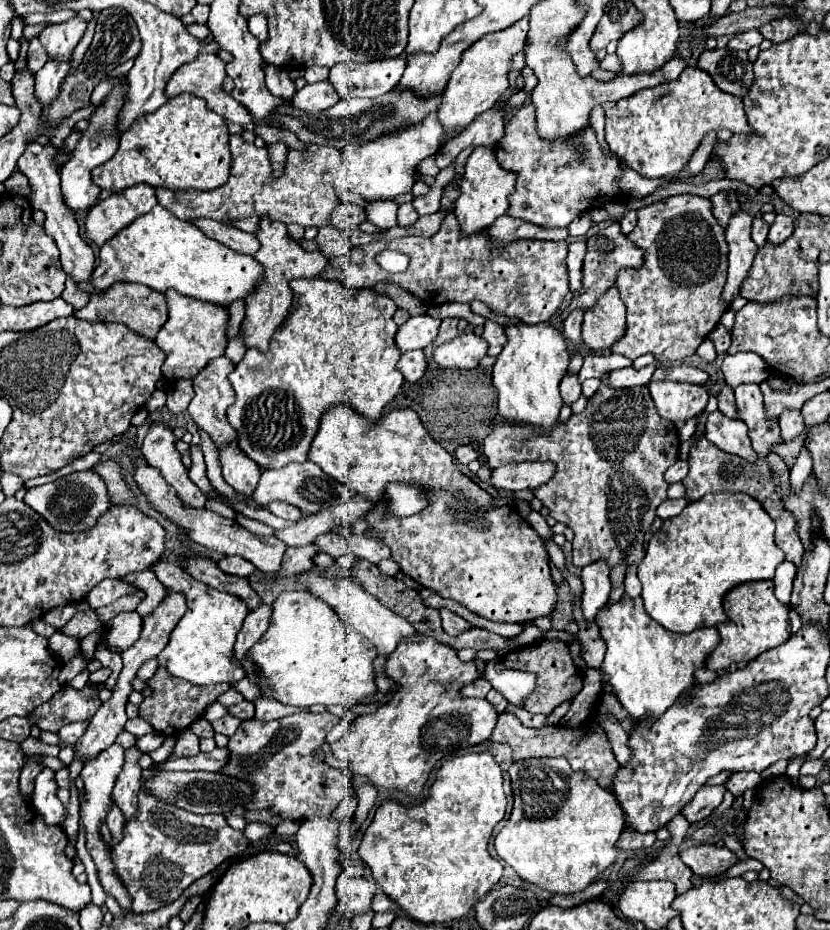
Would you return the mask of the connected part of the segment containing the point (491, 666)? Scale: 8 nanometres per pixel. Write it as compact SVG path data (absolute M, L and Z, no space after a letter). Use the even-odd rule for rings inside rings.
M495 658L485 664L483 678L489 680L491 686L497 692L501 692L511 704L517 706L523 706L525 696L529 696L529 692L533 692L535 686L535 674L505 668L501 658Z

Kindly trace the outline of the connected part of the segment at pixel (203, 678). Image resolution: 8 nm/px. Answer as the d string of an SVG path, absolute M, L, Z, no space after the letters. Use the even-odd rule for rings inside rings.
M159 558L151 570L155 572L157 580L173 590L183 592L187 596L187 612L177 622L175 630L171 632L171 638L167 646L157 656L159 666L165 666L171 674L177 678L183 678L193 684L217 684L217 682L237 682L245 676L245 670L233 662L233 642L237 636L237 630L241 628L241 622L245 620L249 608L247 604L227 592L219 592L203 582L197 582L189 574L185 574L177 564Z

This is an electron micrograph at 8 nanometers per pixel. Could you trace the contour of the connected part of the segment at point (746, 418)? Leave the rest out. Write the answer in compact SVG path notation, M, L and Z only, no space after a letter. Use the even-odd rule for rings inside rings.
M743 384L735 388L737 398L737 420L745 422L749 428L751 446L759 458L767 458L773 452L775 444L781 444L777 418L767 416L763 394L757 384Z

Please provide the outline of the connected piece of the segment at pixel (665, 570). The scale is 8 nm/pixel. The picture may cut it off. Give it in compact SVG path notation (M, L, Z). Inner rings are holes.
M717 492L705 494L701 500L687 504L679 516L663 522L663 526L651 538L647 554L639 564L637 574L643 584L641 598L647 614L655 622L659 622L665 630L677 634L689 634L701 626L707 624L717 626L719 622L725 622L727 618L723 612L725 592L743 582L773 580L775 568L785 560L783 550L777 548L773 542L773 534L775 534L773 520L763 510L763 506L749 494Z

